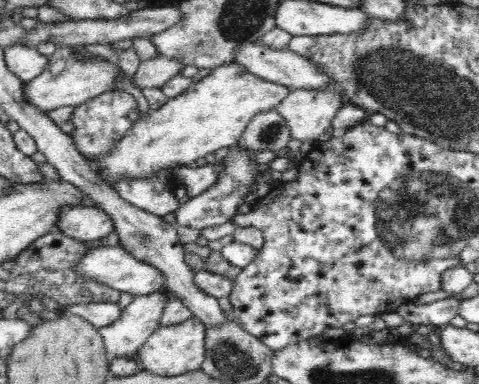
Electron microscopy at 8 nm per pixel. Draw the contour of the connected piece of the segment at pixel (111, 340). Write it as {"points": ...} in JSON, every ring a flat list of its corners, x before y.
{"points":[[161,293,135,296,118,320,100,330,107,360,136,354,161,327,167,302,169,298]]}

